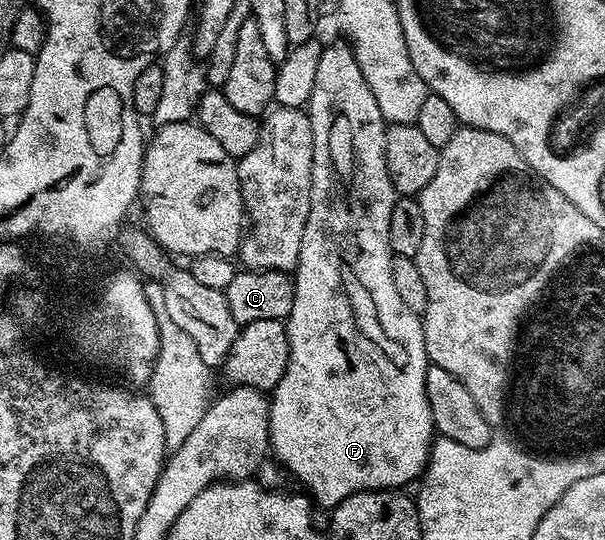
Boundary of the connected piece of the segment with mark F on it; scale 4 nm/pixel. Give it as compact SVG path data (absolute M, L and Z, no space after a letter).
M328 42L324 46L321 53L321 65L317 65L317 81L313 81L313 93L311 100L305 105L305 110L311 117L313 129L313 173L311 174L309 221L305 221L305 233L301 233L299 264L293 272L295 280L293 309L285 320L289 337L289 365L281 381L269 395L271 400L269 451L286 469L288 476L295 478L296 475L308 487L306 490L310 498L318 506L320 503L321 506L327 507L326 509L334 509L338 503L345 501L345 497L353 493L403 489L406 488L406 483L413 482L414 484L427 470L427 458L431 456L431 444L437 432L433 425L433 413L429 409L429 397L425 391L425 373L429 360L425 349L423 320L412 309L405 307L405 301L397 293L391 272L393 252L389 245L389 217L393 213L397 196L385 161L385 133L388 124L384 120L381 109L377 109L377 97L373 97L373 89L369 89L369 81L365 81L365 73L361 73L357 65L357 57L351 52L346 42L331 44Z

